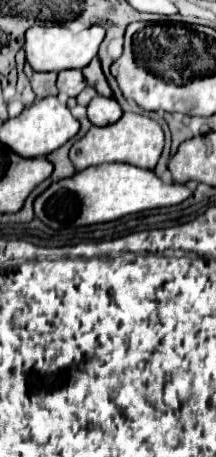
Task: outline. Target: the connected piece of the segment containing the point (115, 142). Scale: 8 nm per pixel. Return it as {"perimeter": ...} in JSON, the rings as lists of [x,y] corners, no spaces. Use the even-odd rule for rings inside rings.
{"perimeter":[[[123,114],[121,120],[115,124],[101,126],[101,128],[91,126],[89,132],[71,146],[69,158],[73,160],[77,170],[85,170],[89,166],[99,166],[105,162],[125,162],[125,164],[153,170],[163,152],[163,144],[165,144],[165,134],[157,120],[147,118],[143,114]]]}

